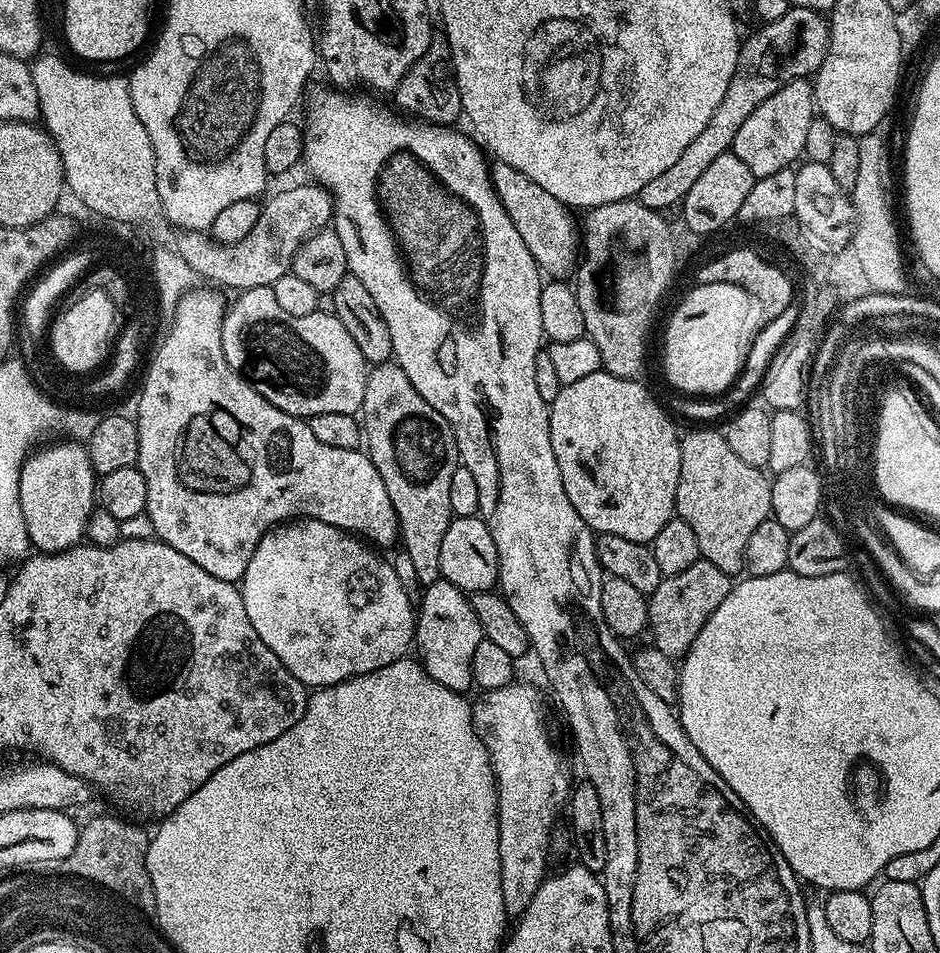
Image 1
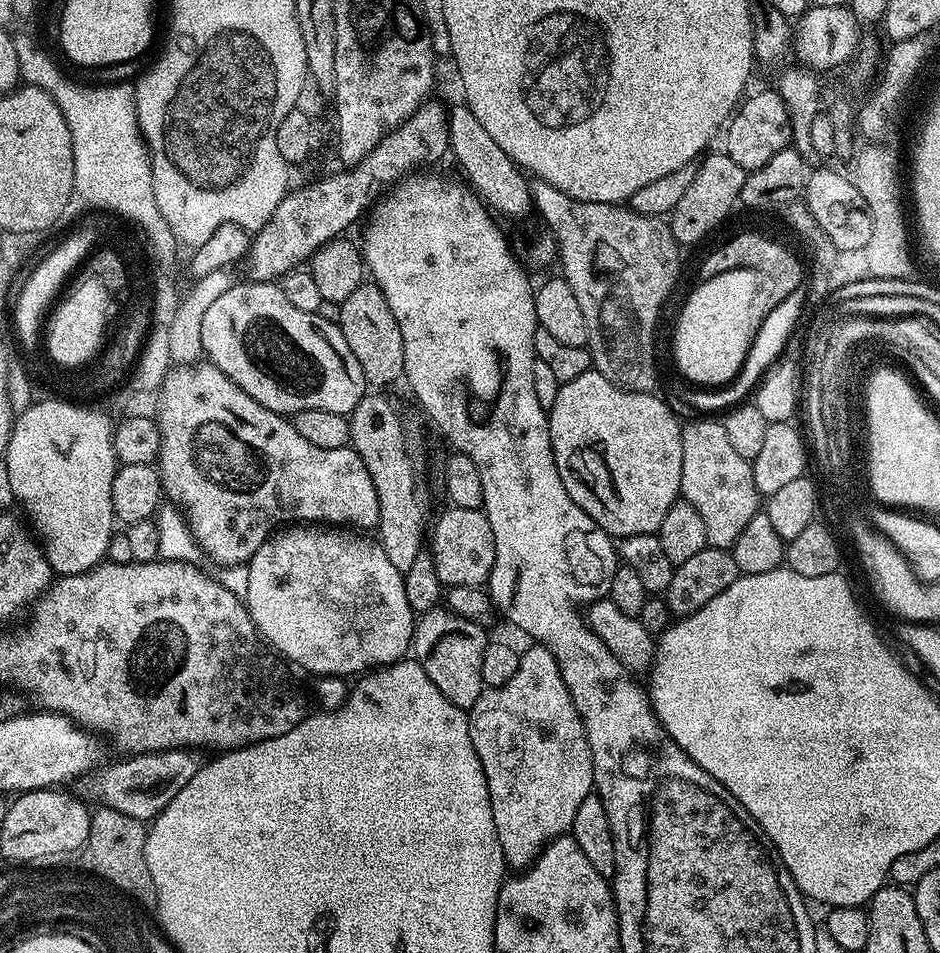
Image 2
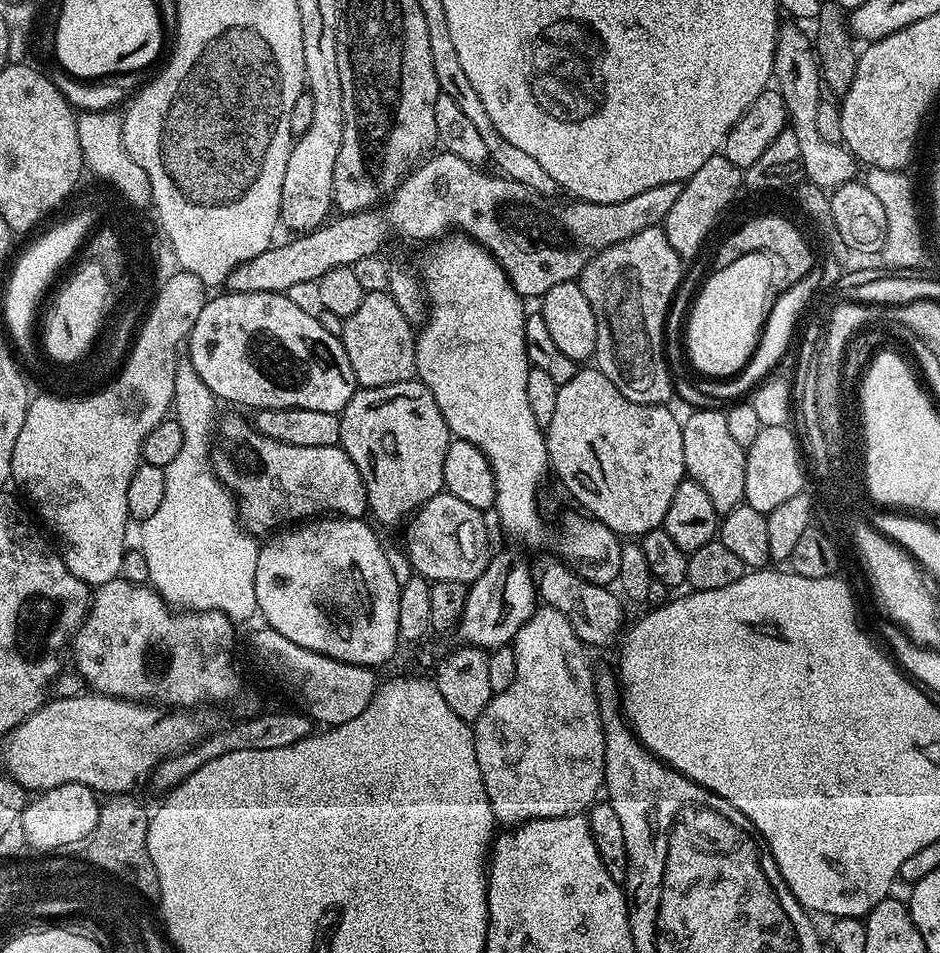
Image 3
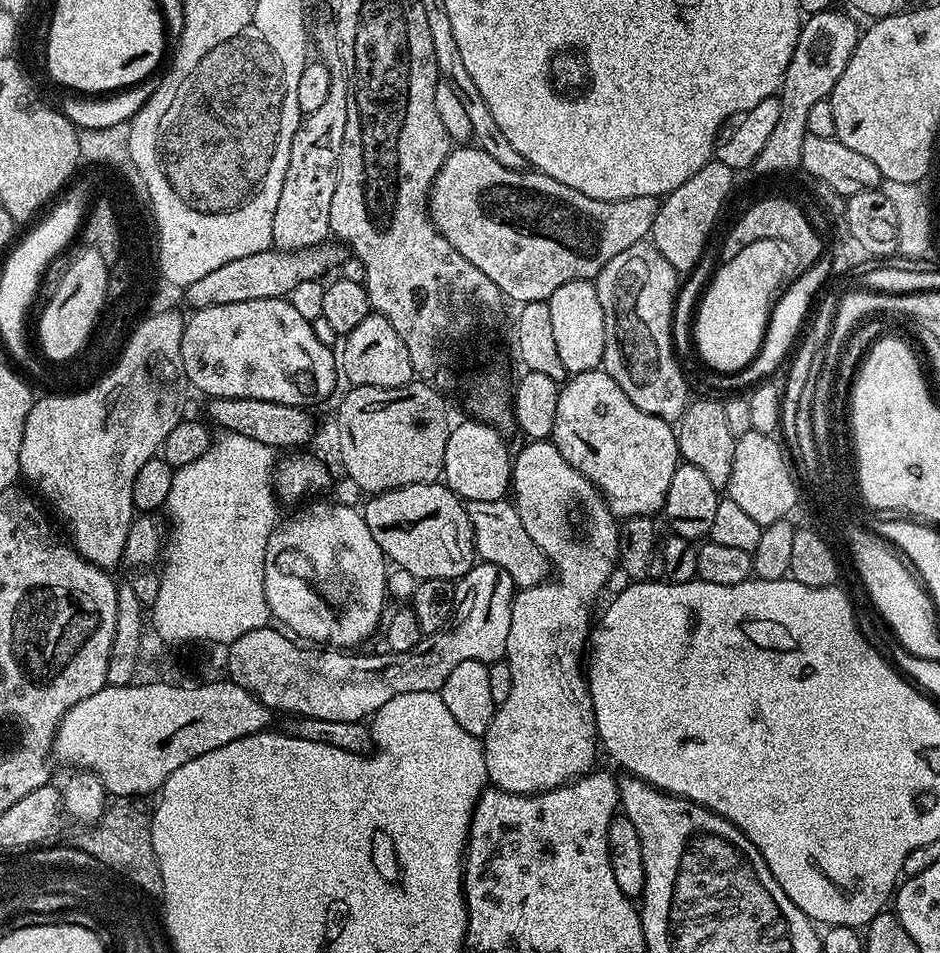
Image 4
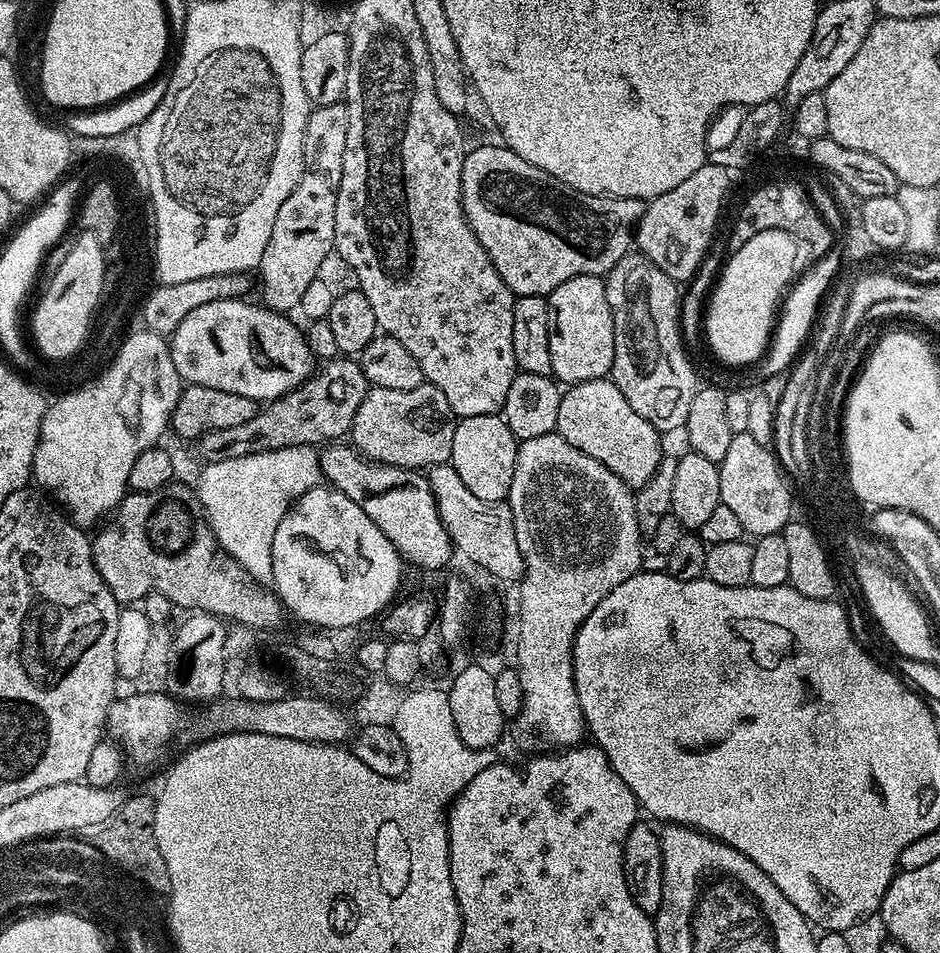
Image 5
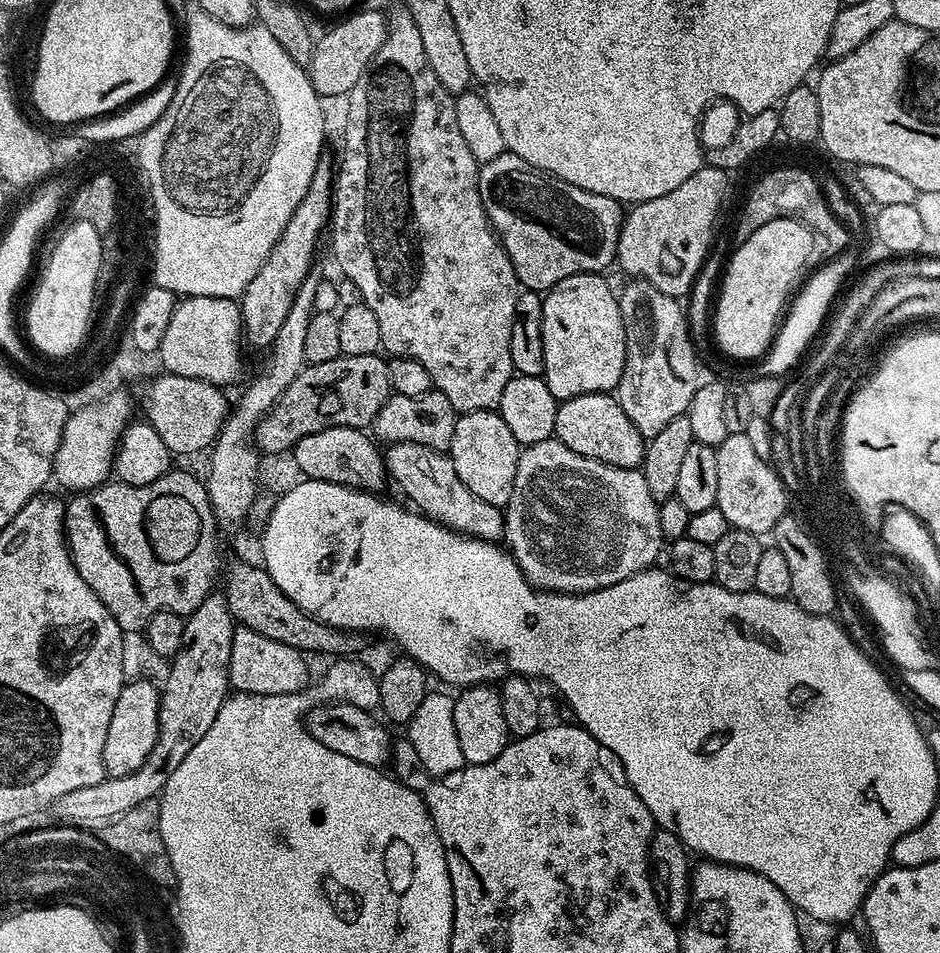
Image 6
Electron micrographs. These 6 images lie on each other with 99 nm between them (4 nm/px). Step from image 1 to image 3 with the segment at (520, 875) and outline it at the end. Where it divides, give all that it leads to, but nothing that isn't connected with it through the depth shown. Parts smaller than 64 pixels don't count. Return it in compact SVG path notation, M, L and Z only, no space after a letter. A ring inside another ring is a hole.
M547 606L537 607L532 617L523 624L512 639L510 647L514 650L514 662L518 662L518 671L514 673L514 682L506 686L506 690L495 693L492 701L482 710L482 714L474 722L474 750L478 758L478 770L482 774L482 782L486 786L486 798L490 798L492 813L500 826L519 826L528 820L538 818L558 818L559 816L578 816L587 813L597 803L604 787L604 723L600 721L600 703L594 691L594 672L588 669L588 660L584 657L585 645L572 633L570 622L558 610Z

